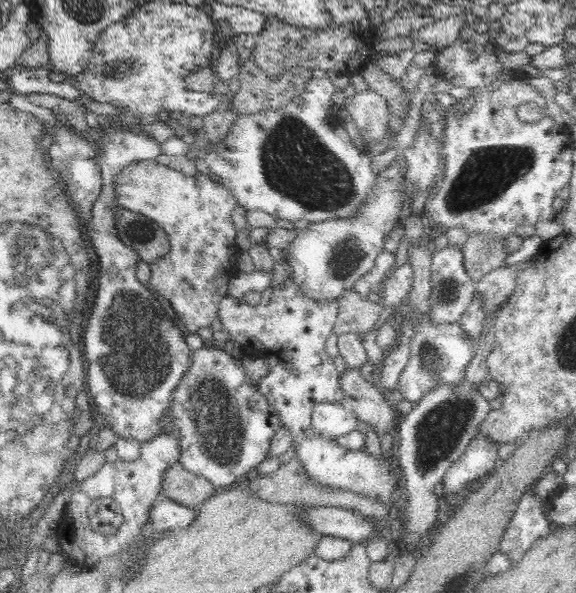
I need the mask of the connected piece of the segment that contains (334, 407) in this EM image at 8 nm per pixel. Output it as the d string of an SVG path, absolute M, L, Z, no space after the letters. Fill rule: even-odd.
M343 403L317 404L313 409L312 426L318 436L334 442L336 437L353 431L359 419Z

